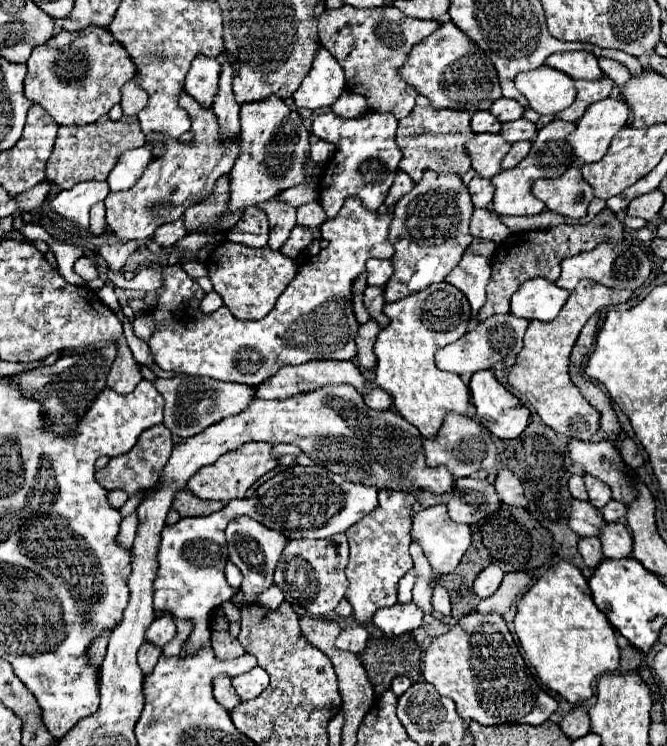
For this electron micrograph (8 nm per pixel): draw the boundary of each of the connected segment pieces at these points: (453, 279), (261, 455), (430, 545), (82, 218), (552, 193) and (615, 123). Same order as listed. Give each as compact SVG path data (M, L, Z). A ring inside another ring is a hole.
M464 252L462 260L456 268L446 276L446 282L456 286L466 294L472 306L472 320L470 326L476 326L476 314L486 302L486 284L490 280L490 260L486 256Z
M248 442L242 444L236 450L226 452L224 456L220 456L214 464L204 466L186 488L190 488L196 496L206 498L206 500L222 500L222 502L230 502L234 498L244 498L246 490L260 478L264 476L268 470L278 466L278 458L272 456L272 444L264 444L264 442Z
M438 504L438 506L432 506L432 508L416 512L410 534L422 546L426 558L430 560L430 566L434 570L440 570L442 574L448 574L448 572L456 570L456 566L460 564L460 558L464 556L464 552L468 550L468 546L472 542L472 530L470 530L470 526L456 524L448 516L446 504Z
M82 182L82 184L76 184L74 188L70 190L64 190L60 192L56 198L50 200L50 208L70 220L74 226L78 228L88 228L88 212L90 208L104 200L108 196L110 188L106 182Z
M568 168L568 172L556 180L538 180L532 192L548 210L570 218L584 218L594 198L590 184L582 178L578 168Z
M616 96L590 104L570 136L576 156L584 162L602 160L612 138L626 126L628 114L628 104Z

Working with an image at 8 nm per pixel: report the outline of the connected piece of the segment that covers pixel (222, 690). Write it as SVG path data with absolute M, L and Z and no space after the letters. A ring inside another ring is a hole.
M216 676L216 678L212 680L212 686L214 686L214 698L216 698L228 712L232 712L232 708L236 708L236 704L240 704L240 702L236 700L236 692L234 692L228 676Z

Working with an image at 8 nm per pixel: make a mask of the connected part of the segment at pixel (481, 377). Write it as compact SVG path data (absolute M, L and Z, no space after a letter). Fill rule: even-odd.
M492 370L476 372L470 380L470 392L480 422L496 438L512 440L526 430L530 410L494 378Z

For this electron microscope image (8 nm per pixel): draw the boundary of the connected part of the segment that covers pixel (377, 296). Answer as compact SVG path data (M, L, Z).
M368 286L364 292L364 306L368 308L372 320L376 320L382 328L386 328L390 324L388 316L382 312L382 306L384 306L384 290L382 288Z

